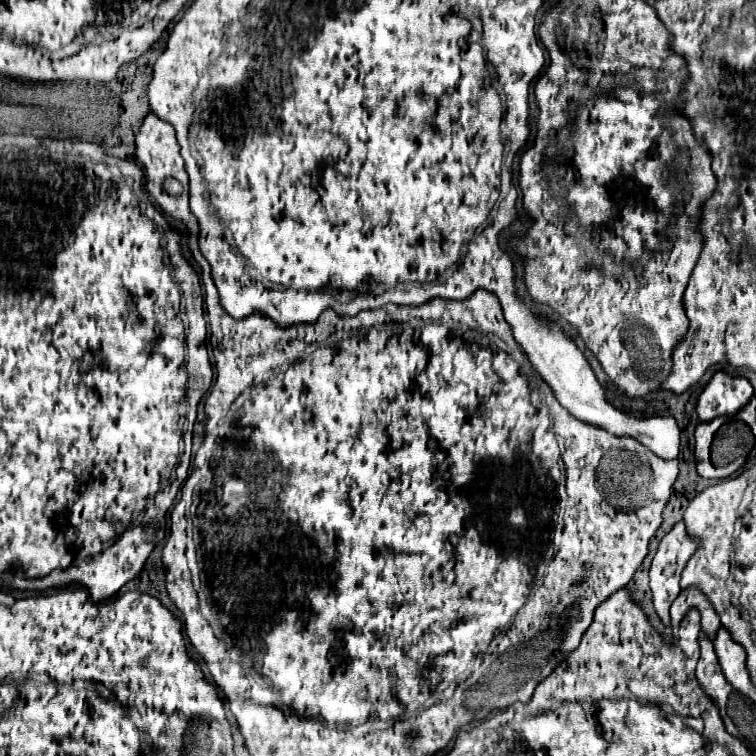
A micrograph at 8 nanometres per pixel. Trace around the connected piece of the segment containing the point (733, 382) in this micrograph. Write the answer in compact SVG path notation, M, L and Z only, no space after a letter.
M717 372L697 402L699 422L711 422L717 416L735 416L753 396L753 386L741 376Z

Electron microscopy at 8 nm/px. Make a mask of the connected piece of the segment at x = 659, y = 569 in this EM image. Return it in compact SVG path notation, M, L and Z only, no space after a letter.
M677 522L671 532L663 536L653 556L649 570L649 586L653 592L653 606L665 626L669 626L669 606L679 596L679 576L687 560L697 550L697 542L687 536L685 524Z

